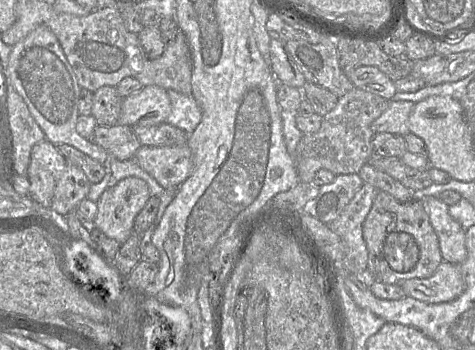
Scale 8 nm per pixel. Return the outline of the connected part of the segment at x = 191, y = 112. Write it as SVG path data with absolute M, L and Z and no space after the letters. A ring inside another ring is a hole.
M168 89L167 93L171 102L171 113L166 123L190 135L202 119L200 107L193 95L185 95L172 89Z

